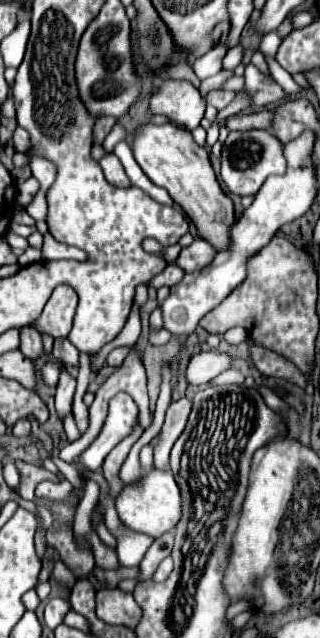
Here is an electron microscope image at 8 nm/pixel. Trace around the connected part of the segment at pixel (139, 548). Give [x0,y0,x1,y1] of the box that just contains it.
[74,462,154,567]

